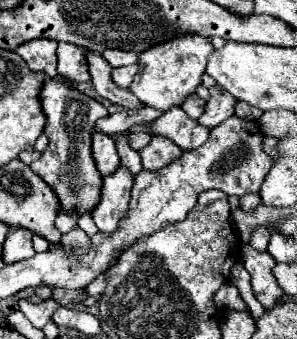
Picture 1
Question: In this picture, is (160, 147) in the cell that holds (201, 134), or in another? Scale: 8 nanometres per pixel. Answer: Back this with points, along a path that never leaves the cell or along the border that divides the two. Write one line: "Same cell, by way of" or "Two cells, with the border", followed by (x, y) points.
Two cells, with the border (152, 135), (165, 136), (166, 138), (173, 140), (178, 145), (178, 148), (182, 150), (183, 153)

